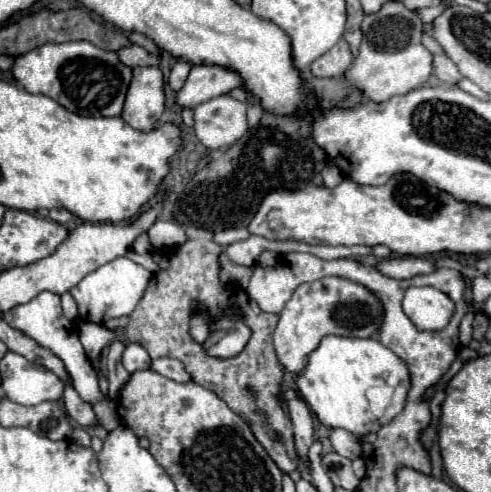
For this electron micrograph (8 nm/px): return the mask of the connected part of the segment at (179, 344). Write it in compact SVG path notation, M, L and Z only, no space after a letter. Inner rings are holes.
M188 227L186 233L188 233L188 243L180 245L174 251L174 255L170 257L170 269L158 271L152 277L144 297L140 299L134 313L130 315L124 339L132 343L140 343L152 359L158 357L180 359L186 371L192 375L192 381L210 389L220 399L224 399L224 403L252 427L254 437L262 443L262 447L272 457L272 461L284 473L290 473L298 467L298 453L294 449L292 421L288 419L280 403L282 365L278 363L278 357L274 357L274 345L272 345L272 335L280 317L272 313L264 313L246 293L240 293L234 287L220 285L218 255L222 247L214 243L212 231ZM192 301L198 301L196 311L208 313L212 317L220 315L230 305L240 311L242 319L248 323L248 327L252 327L252 339L236 359L208 359L204 347L192 343L188 335L188 323L194 313L190 309Z

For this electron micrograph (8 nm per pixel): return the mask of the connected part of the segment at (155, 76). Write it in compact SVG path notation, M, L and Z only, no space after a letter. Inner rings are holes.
M134 67L122 119L138 131L156 127L164 113L164 77L158 67Z

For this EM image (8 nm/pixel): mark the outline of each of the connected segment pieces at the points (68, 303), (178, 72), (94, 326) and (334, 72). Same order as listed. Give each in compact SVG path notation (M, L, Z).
M64 293L64 295L62 295L62 311L64 311L64 315L66 315L70 321L76 321L76 319L78 319L78 307L76 307L76 301L72 299L70 293Z
M178 59L176 61L176 65L172 67L172 73L170 73L170 77L168 77L168 85L174 89L174 91L178 91L182 85L184 85L184 81L186 81L186 77L188 77L188 73L190 73L190 63L188 61L184 61L184 59Z
M84 321L80 323L78 327L78 335L80 335L80 343L84 345L84 351L90 359L96 359L102 349L112 341L112 339L118 339L124 335L124 329L118 327L118 329L108 329L106 325L98 325L98 323L90 323L90 321Z
M340 39L330 51L320 55L310 65L310 71L314 77L338 77L338 75L344 75L350 65L352 65L350 47L344 39Z

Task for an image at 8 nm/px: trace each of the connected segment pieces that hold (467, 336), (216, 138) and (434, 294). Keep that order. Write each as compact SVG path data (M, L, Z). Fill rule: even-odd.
M466 313L460 323L460 343L464 347L472 341L472 321L474 321L474 313Z
M230 95L214 97L194 109L196 137L210 149L222 149L234 145L246 131L246 103L232 99Z
M410 287L404 295L402 309L420 331L440 331L450 323L455 304L434 287Z

